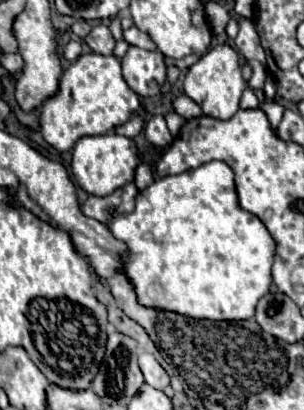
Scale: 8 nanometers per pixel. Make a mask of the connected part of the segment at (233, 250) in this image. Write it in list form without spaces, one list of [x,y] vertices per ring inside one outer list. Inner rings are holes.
[[[210,161],[198,169],[156,179],[150,187],[138,193],[132,213],[112,215],[110,231],[128,247],[128,251],[120,253],[120,269],[132,283],[138,303],[144,307],[174,311],[192,319],[252,319],[258,299],[268,293],[272,283],[270,267],[274,259],[274,239],[258,217],[238,207],[234,173],[222,161]]]

